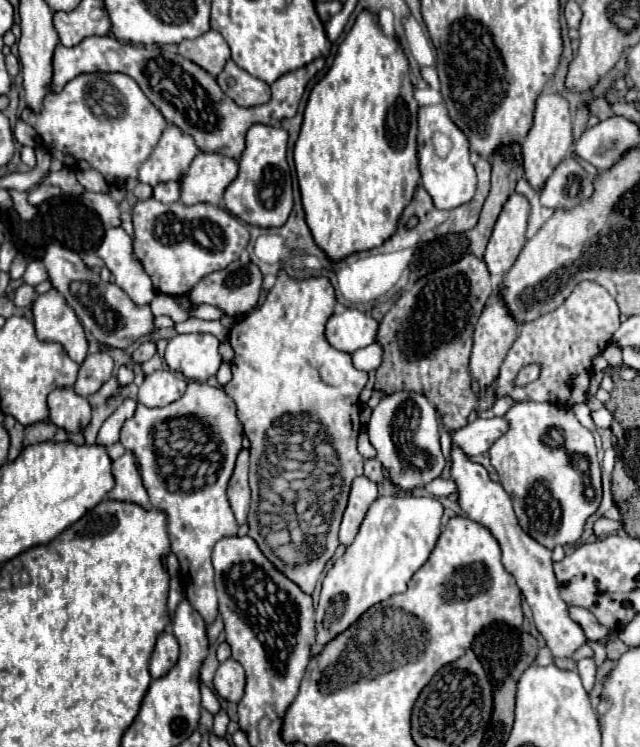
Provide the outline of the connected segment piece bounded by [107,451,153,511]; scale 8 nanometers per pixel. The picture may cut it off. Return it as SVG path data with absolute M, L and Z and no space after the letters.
M125 453L117 461L113 461L113 477L115 477L115 487L109 491L111 501L127 501L127 503L137 503L143 509L153 509L149 503L149 495L141 483L141 475L137 471L137 461L133 453Z

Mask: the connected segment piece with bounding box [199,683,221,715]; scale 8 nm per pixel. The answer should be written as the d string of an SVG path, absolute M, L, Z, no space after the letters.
M199 683L201 687L200 693L201 693L201 705L204 709L206 709L208 712L213 713L218 713L218 711L221 709L221 705L219 702L219 698L205 683Z

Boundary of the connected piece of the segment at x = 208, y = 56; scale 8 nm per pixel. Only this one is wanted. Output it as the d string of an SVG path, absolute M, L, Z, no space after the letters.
M213 29L193 41L181 41L179 55L197 63L201 69L205 69L213 77L217 77L223 71L227 59L231 59L229 45Z

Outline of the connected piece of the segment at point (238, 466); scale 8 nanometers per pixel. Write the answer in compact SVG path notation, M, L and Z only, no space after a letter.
M241 449L237 463L235 463L235 471L233 471L229 487L227 487L227 497L229 497L231 509L233 509L239 525L245 523L245 519L247 519L249 497L251 497L247 473L249 473L249 449Z

